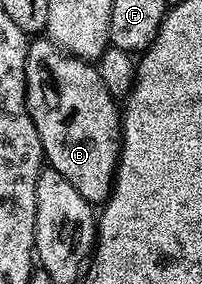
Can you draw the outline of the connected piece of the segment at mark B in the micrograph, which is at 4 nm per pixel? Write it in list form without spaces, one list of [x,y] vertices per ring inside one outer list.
[[[49,39],[27,44],[24,75],[26,110],[40,135],[45,164],[60,171],[86,201],[105,202],[122,155],[119,102],[104,87],[104,79],[91,62],[72,56]]]

